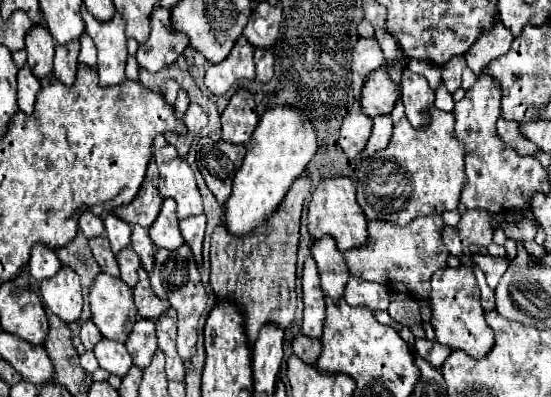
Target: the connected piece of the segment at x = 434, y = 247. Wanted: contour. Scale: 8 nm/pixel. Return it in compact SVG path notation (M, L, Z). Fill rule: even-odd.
M430 214L412 220L408 226L400 228L392 222L368 222L368 242L360 248L352 248L344 252L346 266L352 276L362 280L378 282L394 292L410 294L414 300L428 304L430 294L430 278L438 268L446 266L450 252L442 242L444 222L440 214Z

